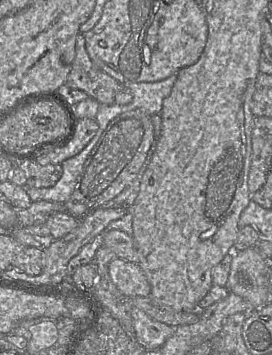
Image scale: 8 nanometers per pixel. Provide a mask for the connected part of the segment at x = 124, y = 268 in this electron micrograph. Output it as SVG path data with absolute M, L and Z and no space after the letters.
M116 257L109 263L108 272L112 283L125 297L150 296L151 286L137 263Z

